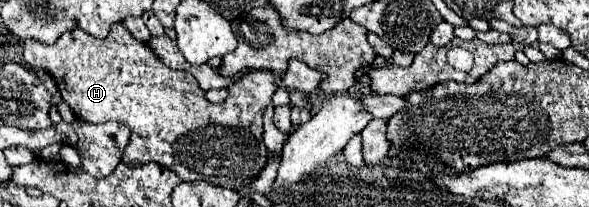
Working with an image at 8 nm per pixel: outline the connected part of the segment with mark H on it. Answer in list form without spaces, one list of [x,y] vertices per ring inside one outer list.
[[[117,22],[117,24],[111,26],[111,32],[107,34],[107,38],[95,38],[95,36],[91,36],[91,34],[85,32],[85,30],[73,30],[73,32],[65,32],[65,34],[57,40],[57,44],[53,44],[53,46],[47,46],[47,44],[29,40],[29,42],[23,44],[23,48],[25,48],[25,62],[27,62],[27,66],[31,66],[31,68],[39,68],[39,66],[41,66],[45,72],[49,72],[49,74],[55,76],[57,88],[59,88],[59,92],[61,92],[61,98],[71,106],[71,110],[77,114],[79,120],[93,122],[93,124],[97,124],[97,122],[109,122],[109,120],[111,120],[111,122],[121,122],[121,124],[129,124],[129,126],[131,126],[131,130],[133,130],[133,132],[131,132],[131,140],[129,140],[129,146],[125,148],[125,154],[123,154],[123,162],[125,162],[125,164],[147,164],[147,162],[155,162],[155,164],[161,164],[163,168],[173,170],[173,172],[175,172],[181,180],[185,180],[185,182],[195,182],[195,180],[203,180],[203,178],[205,178],[209,184],[223,186],[223,188],[231,188],[231,190],[239,190],[239,188],[243,188],[243,186],[251,186],[251,184],[257,180],[257,176],[259,176],[259,172],[263,170],[263,166],[267,164],[267,148],[265,148],[262,140],[263,114],[267,106],[271,104],[273,94],[277,92],[277,84],[273,84],[273,80],[275,80],[277,76],[275,76],[273,72],[259,70],[259,72],[249,72],[249,74],[241,76],[237,82],[233,82],[233,84],[229,86],[229,96],[227,96],[227,100],[225,100],[223,104],[211,104],[211,102],[207,102],[205,92],[199,88],[197,80],[195,80],[189,72],[167,68],[167,66],[153,54],[153,50],[149,48],[149,44],[133,38],[131,32],[129,32],[121,22]]]

